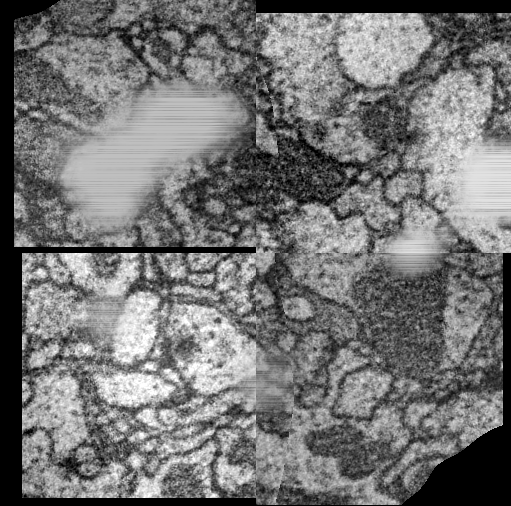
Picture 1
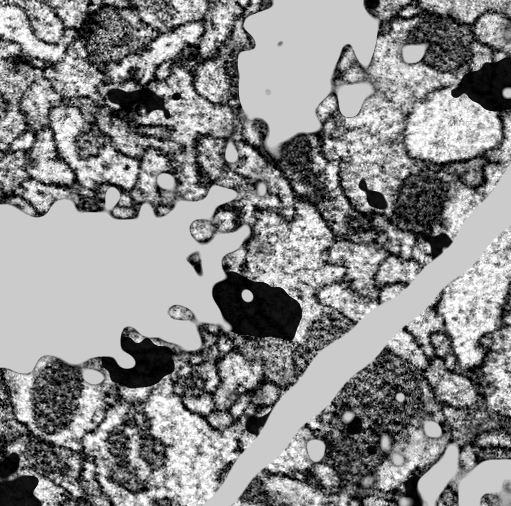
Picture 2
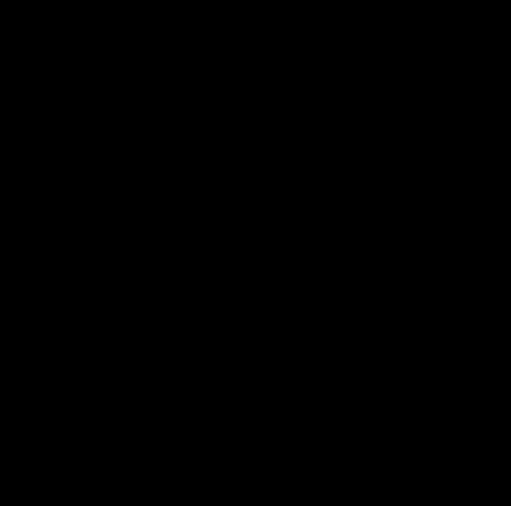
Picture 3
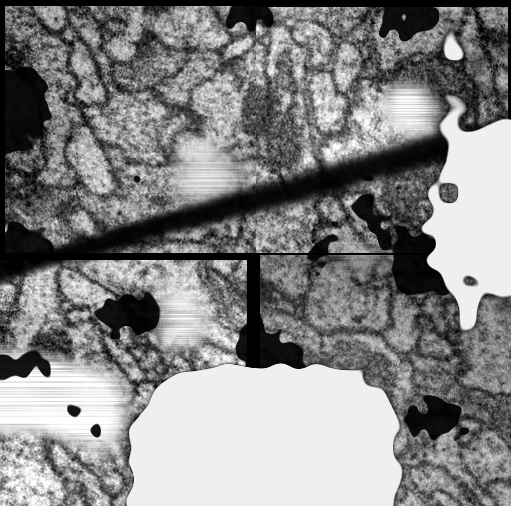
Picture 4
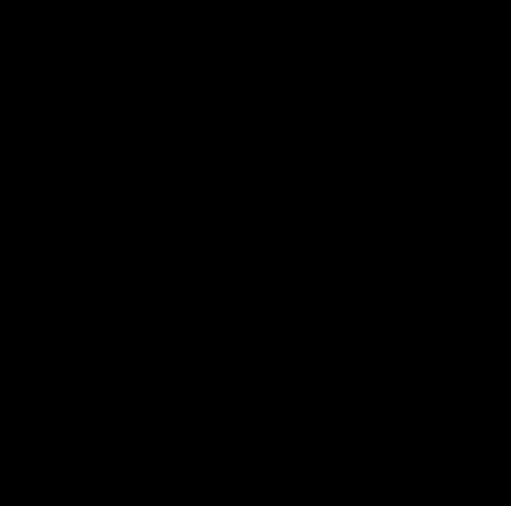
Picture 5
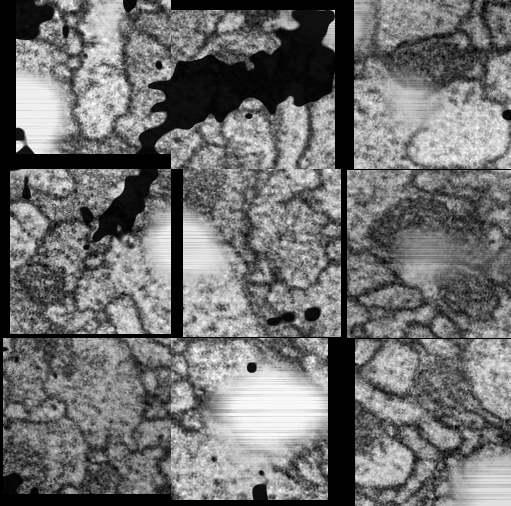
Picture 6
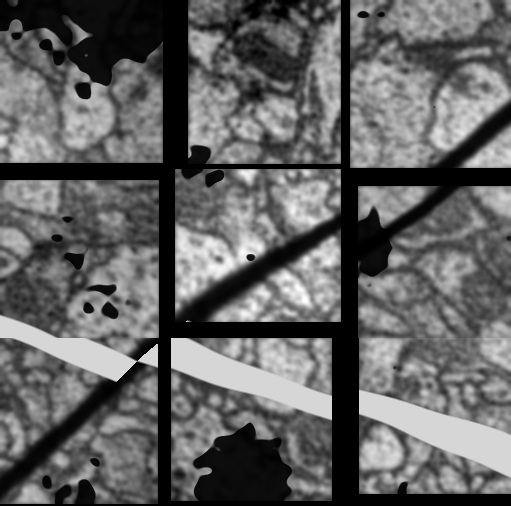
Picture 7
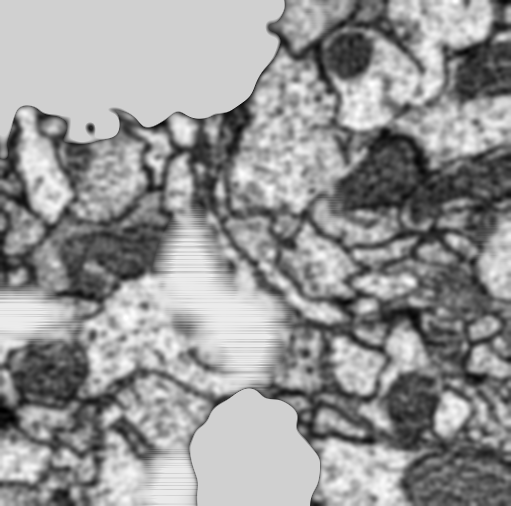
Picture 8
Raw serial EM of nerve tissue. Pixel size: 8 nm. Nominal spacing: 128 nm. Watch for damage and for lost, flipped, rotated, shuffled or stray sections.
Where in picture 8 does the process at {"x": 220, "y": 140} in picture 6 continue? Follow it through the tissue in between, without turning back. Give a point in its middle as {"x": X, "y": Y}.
{"x": 162, "y": 150}

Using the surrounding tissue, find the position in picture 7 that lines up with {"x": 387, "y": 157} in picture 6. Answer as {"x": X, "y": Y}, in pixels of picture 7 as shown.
{"x": 407, "y": 141}

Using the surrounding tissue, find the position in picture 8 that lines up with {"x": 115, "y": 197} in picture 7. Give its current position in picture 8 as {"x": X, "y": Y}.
{"x": 93, "y": 243}

